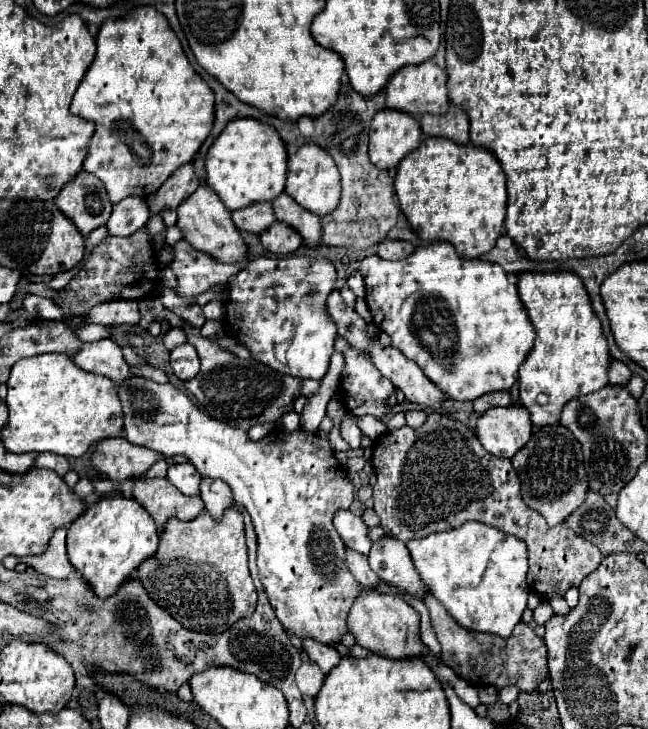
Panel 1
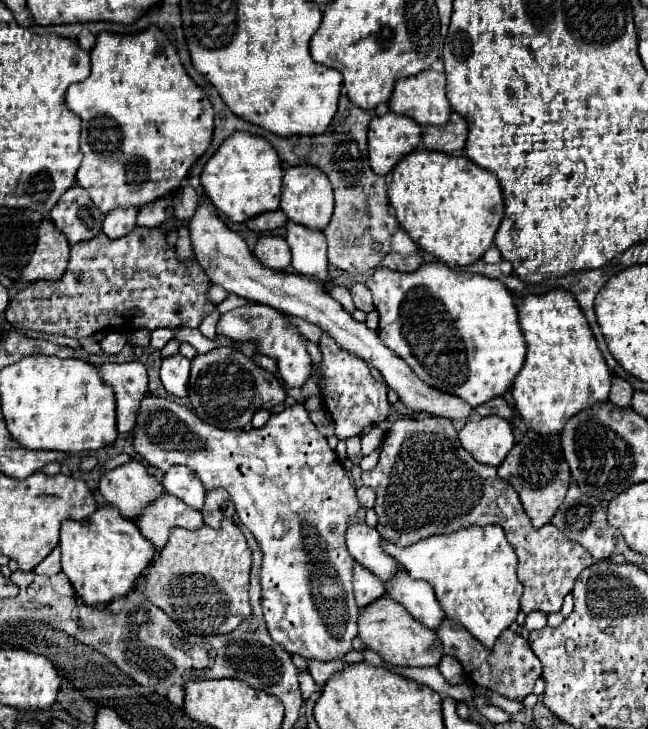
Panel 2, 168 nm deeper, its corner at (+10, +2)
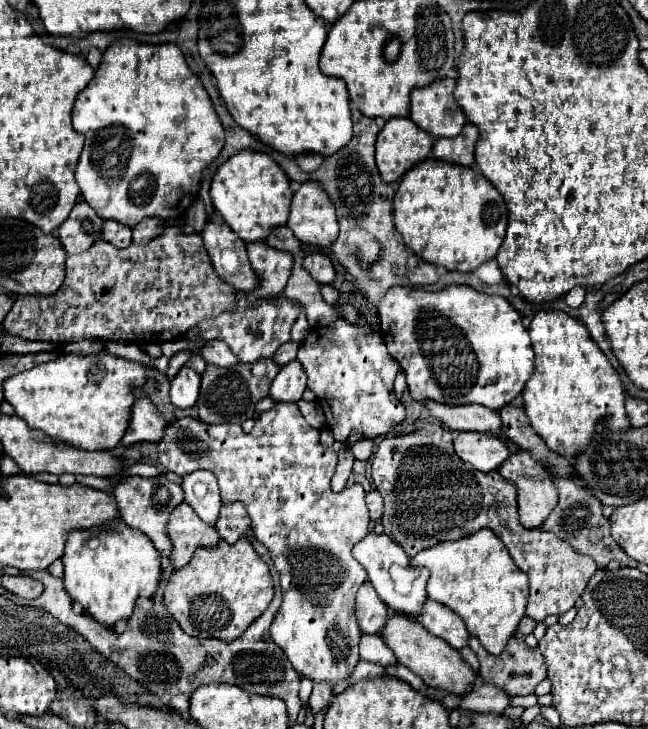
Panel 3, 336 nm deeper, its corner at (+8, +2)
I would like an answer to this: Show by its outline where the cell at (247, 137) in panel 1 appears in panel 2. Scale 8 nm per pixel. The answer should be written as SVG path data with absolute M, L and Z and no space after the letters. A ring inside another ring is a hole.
M234 133L206 163L200 183L216 209L220 209L230 221L244 223L266 211L280 209L282 175L282 161L268 141L250 133Z

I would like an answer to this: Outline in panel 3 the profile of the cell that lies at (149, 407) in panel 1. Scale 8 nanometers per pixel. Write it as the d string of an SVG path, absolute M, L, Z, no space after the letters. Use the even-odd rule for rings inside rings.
M276 403L270 411L264 411L258 417L250 433L244 433L240 425L204 425L198 419L182 417L168 423L156 447L158 463L166 471L176 475L186 475L198 469L212 471L222 501L242 501L246 505L252 531L256 539L266 545L274 567L280 573L282 605L270 627L272 641L286 653L300 675L310 677L316 683L328 681L334 687L342 687L346 675L360 661L360 629L354 617L354 597L358 587L366 581L366 569L362 569L352 557L350 549L370 531L370 515L364 501L366 491L360 485L346 487L340 493L332 491L330 479L338 465L336 451L320 443L320 431L306 423L296 403Z

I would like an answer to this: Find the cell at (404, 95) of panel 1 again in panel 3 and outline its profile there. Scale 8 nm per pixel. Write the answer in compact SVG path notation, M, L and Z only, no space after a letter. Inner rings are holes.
M444 77L426 87L416 87L410 95L408 117L432 137L456 137L466 123L466 117L452 95L454 85L456 77Z

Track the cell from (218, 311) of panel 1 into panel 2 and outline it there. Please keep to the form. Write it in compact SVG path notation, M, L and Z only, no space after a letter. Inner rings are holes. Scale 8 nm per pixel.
M214 311L214 313L210 313L210 315L202 321L200 331L202 331L204 337L208 337L208 339L216 339L216 321L218 321L218 317L220 317L220 313Z

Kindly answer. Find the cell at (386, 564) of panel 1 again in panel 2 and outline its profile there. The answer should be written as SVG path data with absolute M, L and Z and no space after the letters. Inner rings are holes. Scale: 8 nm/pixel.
M400 571L400 581L396 581L396 589L392 589L392 593L388 593L386 589L386 595L404 605L408 613L426 629L436 631L446 617L436 595L432 593L432 587L426 581L410 579L408 573Z

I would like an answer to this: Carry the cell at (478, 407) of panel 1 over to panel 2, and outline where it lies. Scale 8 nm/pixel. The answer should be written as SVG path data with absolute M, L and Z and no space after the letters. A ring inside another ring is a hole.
M496 397L496 399L488 401L488 403L484 403L484 407L482 407L482 405L476 407L476 415L478 415L478 417L496 415L496 417L502 417L502 419L506 419L506 421L514 421L514 419L516 419L516 411L506 403L504 397L500 397L500 399Z

